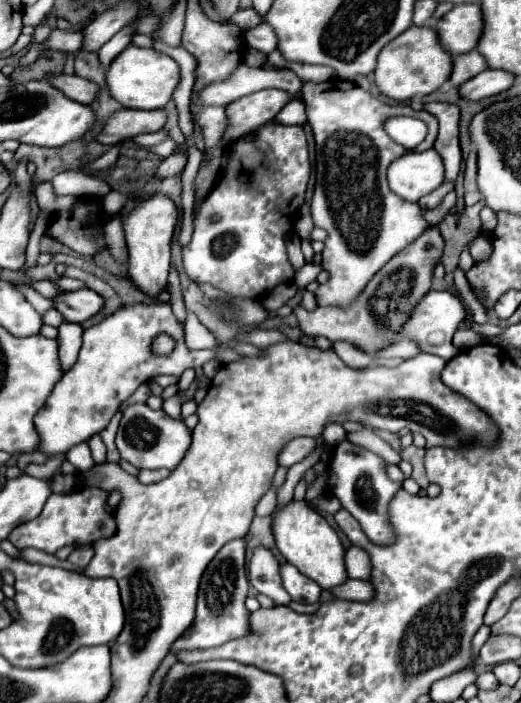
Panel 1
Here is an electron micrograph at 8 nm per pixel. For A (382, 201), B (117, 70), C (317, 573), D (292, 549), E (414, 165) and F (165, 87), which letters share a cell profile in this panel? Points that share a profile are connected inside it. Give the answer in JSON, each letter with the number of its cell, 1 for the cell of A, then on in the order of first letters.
{"A":1,"B":2,"C":3,"D":3,"E":4,"F":2}

